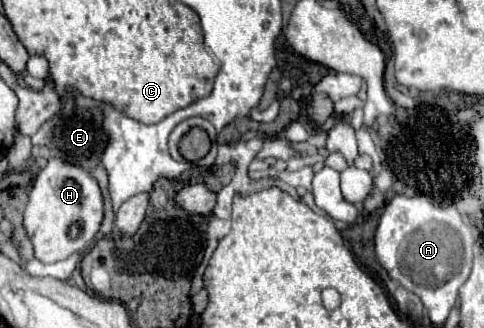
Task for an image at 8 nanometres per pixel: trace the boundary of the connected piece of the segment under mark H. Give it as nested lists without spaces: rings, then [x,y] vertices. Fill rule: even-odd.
[[[51,158],[35,176],[23,220],[23,228],[35,248],[35,258],[51,264],[79,250],[87,250],[99,232],[101,220],[103,198],[97,182],[83,168],[65,164],[61,158]]]

